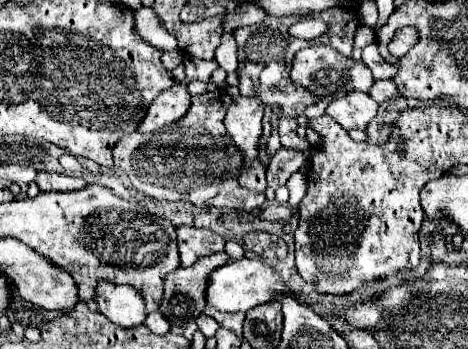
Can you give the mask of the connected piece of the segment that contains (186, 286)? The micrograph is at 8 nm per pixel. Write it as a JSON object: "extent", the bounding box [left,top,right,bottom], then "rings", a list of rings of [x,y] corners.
{"extent":[159,252,229,328],"rings":[[[217,252],[211,256],[205,256],[201,260],[197,260],[193,266],[189,268],[179,268],[173,274],[169,274],[169,278],[165,280],[165,296],[163,296],[163,304],[159,308],[159,312],[171,322],[173,328],[187,328],[187,324],[195,322],[195,318],[203,312],[207,300],[205,300],[205,292],[207,292],[207,284],[209,284],[209,276],[225,266],[229,262],[229,256],[225,252]]]}

